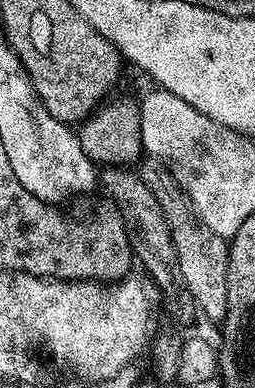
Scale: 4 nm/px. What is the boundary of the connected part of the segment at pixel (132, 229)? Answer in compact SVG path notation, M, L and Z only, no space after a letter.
M104 166L101 171L101 187L104 187L111 196L110 202L118 207L123 225L127 228L127 235L131 238L132 252L152 271L159 275L163 271L163 263L169 265L175 263L175 246L171 236L171 226L167 224L165 213L161 205L157 205L157 197L145 185L145 181L139 178L134 170L121 167Z

